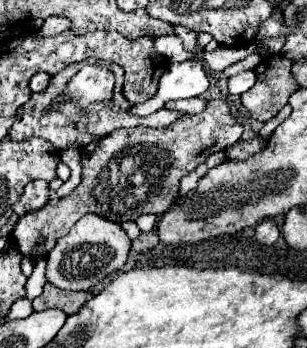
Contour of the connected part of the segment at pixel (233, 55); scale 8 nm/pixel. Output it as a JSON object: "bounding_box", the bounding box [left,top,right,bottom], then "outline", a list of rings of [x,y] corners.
{"bounding_box":[203,43,259,71],"outline":[[[249,43],[249,45],[243,45],[243,47],[217,47],[215,51],[211,53],[203,53],[203,61],[213,69],[213,71],[223,71],[225,67],[229,67],[231,63],[239,61],[239,59],[245,59],[247,55],[251,53],[259,53],[257,45],[255,43]]]}

